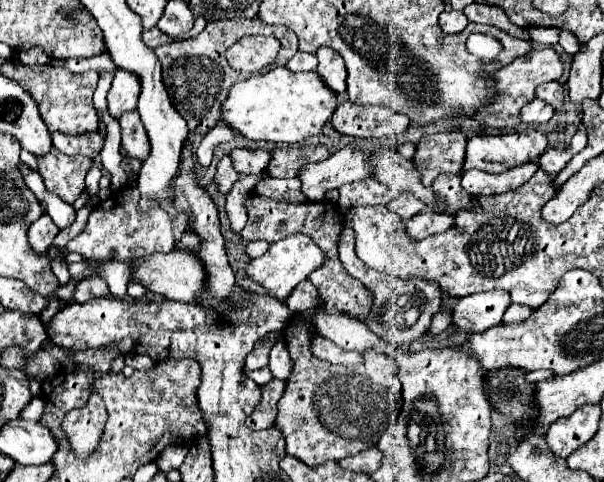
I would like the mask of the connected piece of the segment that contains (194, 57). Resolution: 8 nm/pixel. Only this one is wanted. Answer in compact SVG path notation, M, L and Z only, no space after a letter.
M259 18L214 20L214 22L208 22L208 26L198 36L182 40L182 42L164 44L154 50L158 60L162 62L162 78L164 78L168 96L170 96L174 108L188 122L190 132L196 132L202 136L206 132L210 132L218 124L218 120L222 120L222 104L224 104L222 100L228 98L230 88L236 82L248 80L246 74L232 70L224 56L230 44L234 44L243 36L248 35L276 36L280 40L282 54L276 58L274 66L286 66L286 62L298 52L298 38L292 30L288 30L284 26L270 26Z

